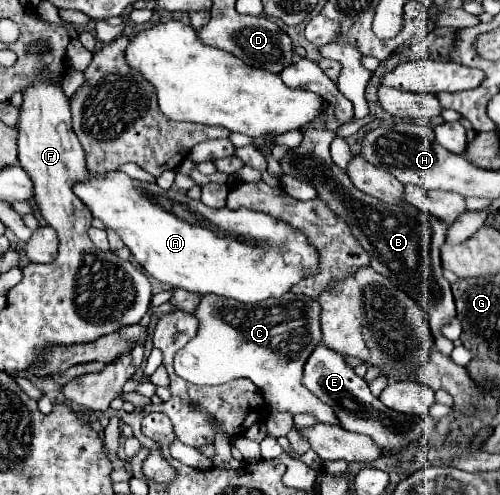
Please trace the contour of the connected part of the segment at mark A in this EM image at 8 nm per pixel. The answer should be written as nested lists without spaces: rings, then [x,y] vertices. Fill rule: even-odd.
[[[123,171],[91,173],[89,179],[73,185],[73,193],[89,207],[95,219],[103,221],[105,229],[115,231],[123,239],[125,247],[151,277],[169,283],[171,287],[187,289],[199,295],[215,293],[241,303],[257,303],[269,297],[281,297],[305,275],[317,269],[317,253],[305,235],[293,231],[287,223],[277,221],[265,213],[249,209],[231,211],[227,207],[211,209],[201,201],[189,199],[183,191],[165,191],[157,183],[131,179]]]

